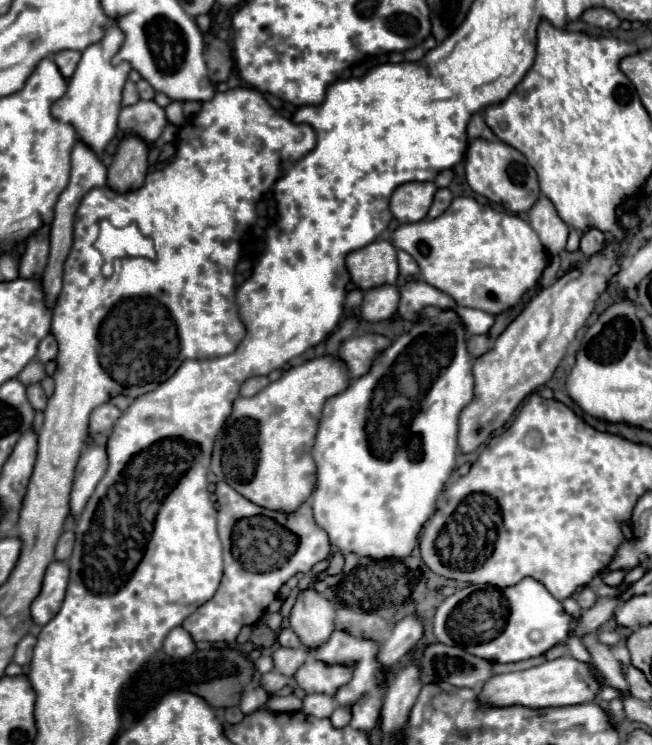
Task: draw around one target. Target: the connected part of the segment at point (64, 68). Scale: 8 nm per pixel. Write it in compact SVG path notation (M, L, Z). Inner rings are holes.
M62 50L62 52L56 52L54 54L54 62L60 70L60 74L64 78L70 78L72 72L76 70L76 64L80 60L80 52L78 50Z

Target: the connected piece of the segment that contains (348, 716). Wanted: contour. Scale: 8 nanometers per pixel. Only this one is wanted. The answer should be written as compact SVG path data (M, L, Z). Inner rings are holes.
M338 706L338 708L332 712L330 720L332 720L332 726L334 726L334 728L344 728L344 726L348 726L348 722L352 720L352 712L348 712L348 708L340 708L340 706Z

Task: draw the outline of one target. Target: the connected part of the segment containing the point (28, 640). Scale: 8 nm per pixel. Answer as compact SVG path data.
M26 634L20 642L18 642L18 646L16 646L16 654L14 654L14 662L18 662L18 664L30 664L30 660L32 660L32 650L34 650L34 646L36 646L36 638L32 636L32 634Z

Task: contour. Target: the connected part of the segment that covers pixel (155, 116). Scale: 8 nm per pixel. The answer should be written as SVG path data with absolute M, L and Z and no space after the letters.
M154 100L150 102L136 102L132 106L124 106L120 112L118 126L122 132L130 136L138 136L140 140L152 144L160 138L162 130L166 128L164 108L160 108Z

